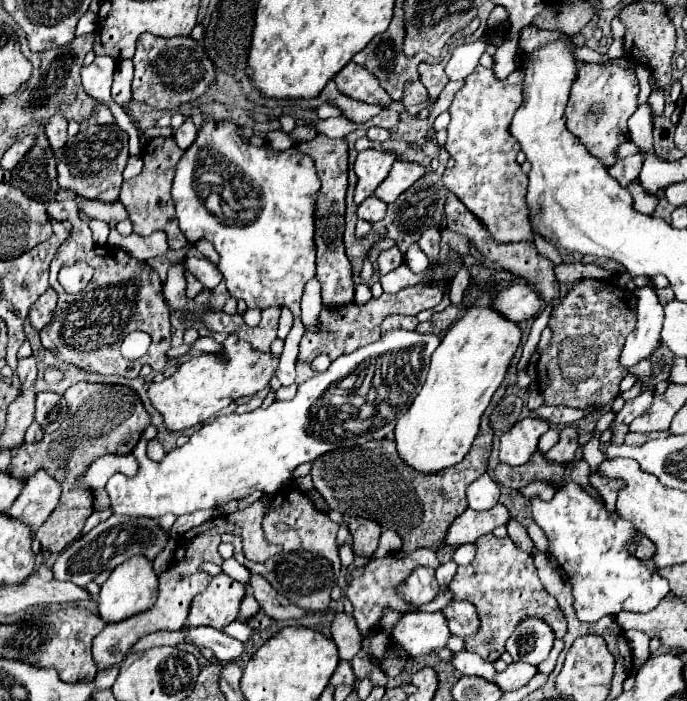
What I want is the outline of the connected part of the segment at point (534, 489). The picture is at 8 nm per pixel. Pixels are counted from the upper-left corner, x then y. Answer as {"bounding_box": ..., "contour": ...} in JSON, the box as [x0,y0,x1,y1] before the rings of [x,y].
{"bounding_box":[520,484,555,501],"contour":[[[529,484],[521,489],[520,493],[525,497],[529,498],[531,496],[538,495],[538,497],[543,501],[550,501],[551,496],[555,494],[555,486],[552,484]]]}

